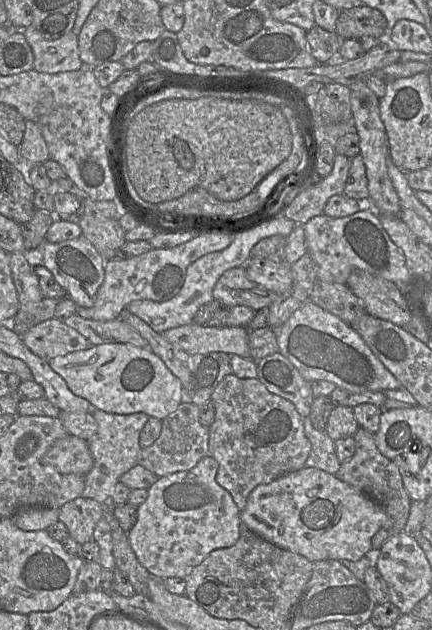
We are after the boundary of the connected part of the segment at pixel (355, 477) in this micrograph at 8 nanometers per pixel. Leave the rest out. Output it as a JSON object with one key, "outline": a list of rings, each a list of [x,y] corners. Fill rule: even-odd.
{"outline":[[[359,427],[353,438],[355,440],[355,453],[351,459],[341,463],[335,476],[383,507],[386,521],[372,538],[371,550],[379,550],[390,537],[404,531],[412,500],[404,488],[397,465],[378,450],[375,434]]]}

